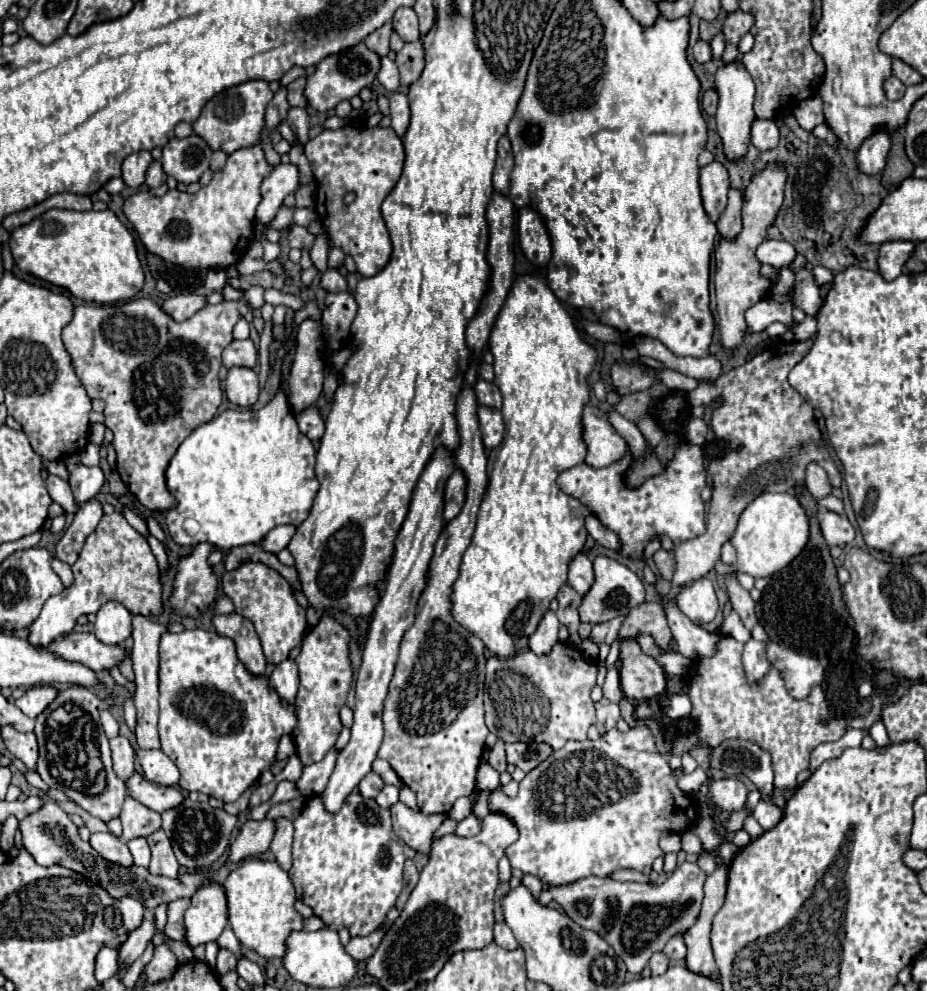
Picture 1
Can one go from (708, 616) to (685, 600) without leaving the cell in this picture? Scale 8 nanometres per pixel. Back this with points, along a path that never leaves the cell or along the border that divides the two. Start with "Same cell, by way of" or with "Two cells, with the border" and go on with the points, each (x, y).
Same cell, by way of (691, 610)

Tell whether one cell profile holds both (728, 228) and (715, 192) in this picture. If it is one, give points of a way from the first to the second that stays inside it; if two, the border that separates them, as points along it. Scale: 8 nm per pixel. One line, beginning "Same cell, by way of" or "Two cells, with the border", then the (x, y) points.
Two cells, with the border (716, 223), (716, 220), (718, 220), (720, 214), (724, 211), (724, 208), (726, 207), (727, 195), (731, 187)

